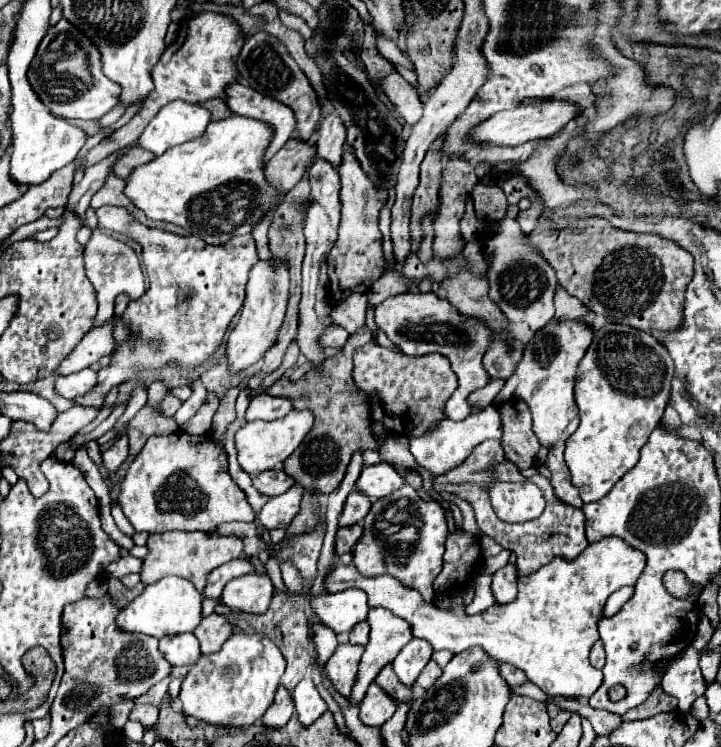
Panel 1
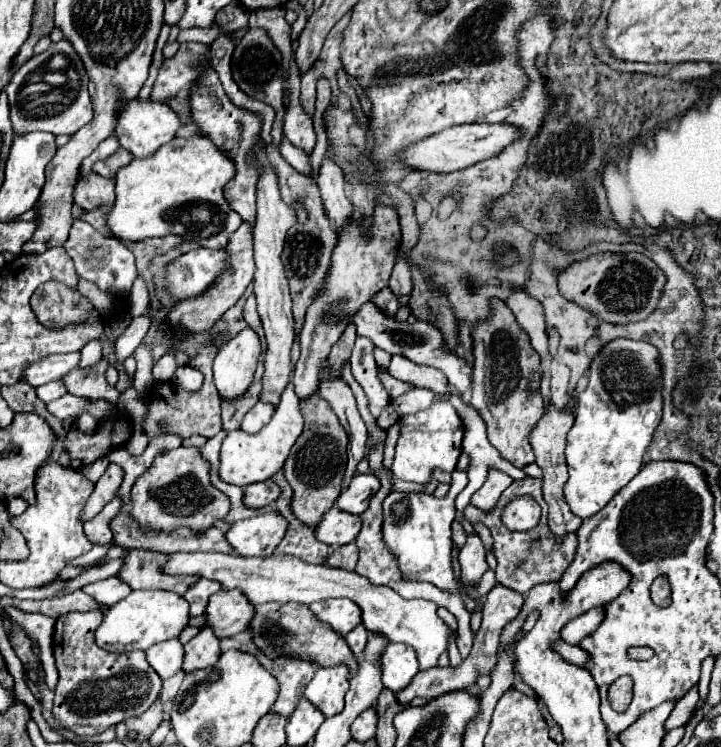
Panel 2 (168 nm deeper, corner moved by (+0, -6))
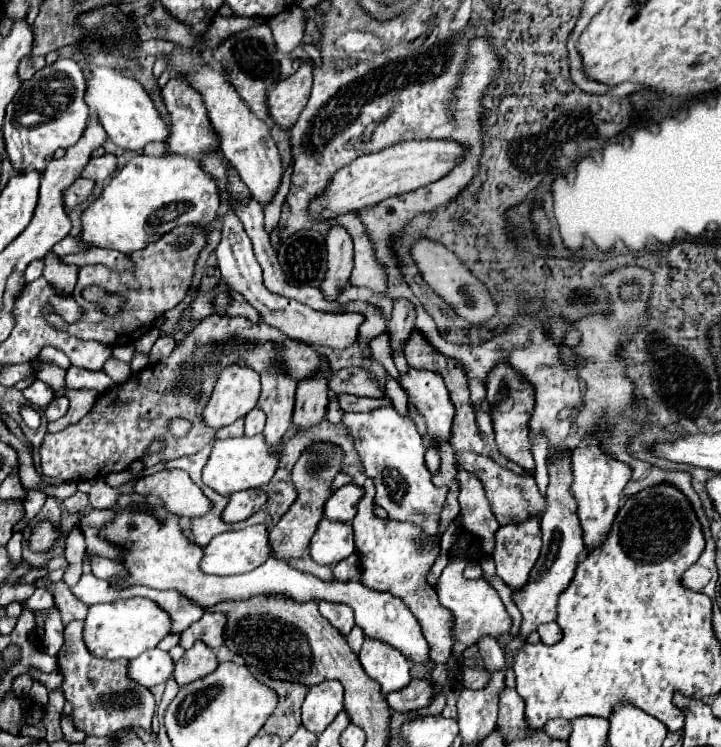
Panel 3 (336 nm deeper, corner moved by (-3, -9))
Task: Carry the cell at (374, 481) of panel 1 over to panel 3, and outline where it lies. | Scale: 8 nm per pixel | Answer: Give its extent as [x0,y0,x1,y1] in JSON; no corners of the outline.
[324,485,360,521]

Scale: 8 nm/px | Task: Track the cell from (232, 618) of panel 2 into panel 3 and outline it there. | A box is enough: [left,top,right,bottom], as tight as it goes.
[180,611,224,649]

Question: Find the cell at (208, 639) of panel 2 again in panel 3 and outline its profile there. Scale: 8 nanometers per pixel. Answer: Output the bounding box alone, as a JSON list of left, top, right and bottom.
[172,643,218,687]

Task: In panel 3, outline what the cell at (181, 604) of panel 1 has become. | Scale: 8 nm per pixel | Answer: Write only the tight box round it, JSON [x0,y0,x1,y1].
[84,597,170,659]

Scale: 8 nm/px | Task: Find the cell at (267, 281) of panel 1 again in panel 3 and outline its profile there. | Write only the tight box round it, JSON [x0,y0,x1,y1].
[202,367,260,429]

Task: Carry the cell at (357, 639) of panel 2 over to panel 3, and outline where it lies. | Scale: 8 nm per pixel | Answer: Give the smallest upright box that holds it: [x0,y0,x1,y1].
[348,627,364,653]

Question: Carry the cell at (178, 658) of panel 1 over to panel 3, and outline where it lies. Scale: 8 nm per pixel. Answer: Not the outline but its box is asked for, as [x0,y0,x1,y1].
[126,647,174,687]

